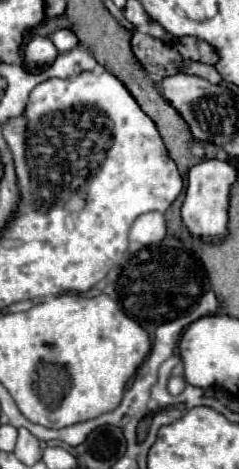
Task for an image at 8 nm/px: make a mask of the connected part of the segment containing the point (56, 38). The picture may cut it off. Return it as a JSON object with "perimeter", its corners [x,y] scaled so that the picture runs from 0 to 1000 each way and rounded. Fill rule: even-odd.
{"perimeter":[[[255,60],[255,64],[222,68],[213,85],[222,85],[222,94],[238,98],[247,111],[289,111],[297,102],[314,102],[331,94],[331,81],[297,64],[280,64],[280,60]]]}

